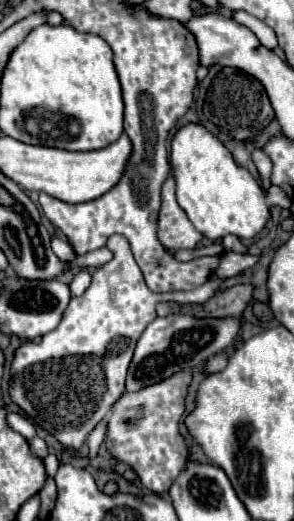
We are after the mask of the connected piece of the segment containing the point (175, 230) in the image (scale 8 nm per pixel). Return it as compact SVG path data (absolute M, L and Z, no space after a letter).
M172 175L162 185L162 207L158 211L156 235L168 251L194 249L202 241L202 233L196 231L196 227L176 201L176 181Z

